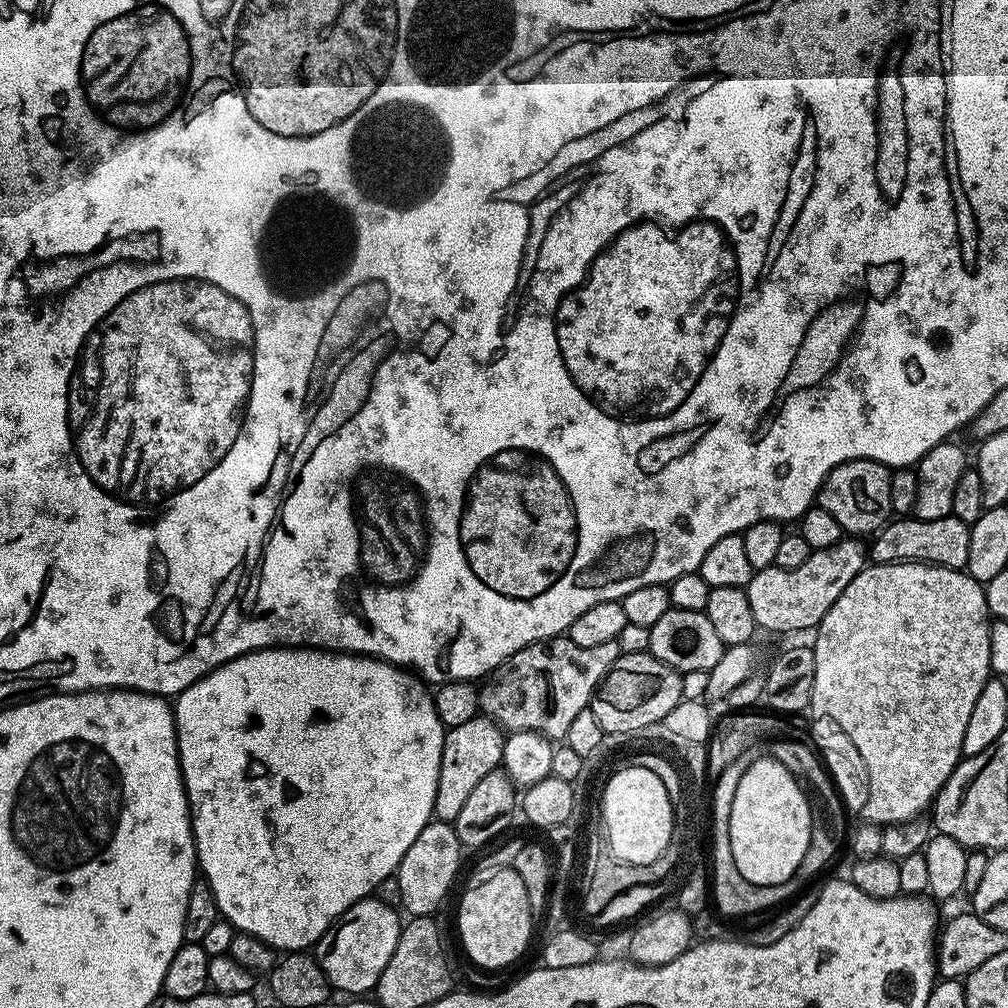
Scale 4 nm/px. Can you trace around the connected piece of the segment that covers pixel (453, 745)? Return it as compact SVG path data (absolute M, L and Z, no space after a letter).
M483 714L470 718L470 722L465 722L462 726L454 726L445 731L442 766L438 770L438 794L434 794L435 819L456 821L474 786L478 786L478 782L482 782L486 774L501 767L505 739L505 729Z

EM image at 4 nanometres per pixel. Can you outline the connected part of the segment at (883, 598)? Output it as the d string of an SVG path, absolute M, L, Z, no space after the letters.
M869 563L838 594L838 602L826 610L826 618L822 618L820 627L815 633L814 643L814 690L812 691L811 711L816 716L834 718L846 734L850 734L850 742L858 746L858 754L862 754L862 762L868 775L868 799L862 809L863 815L871 823L881 826L902 824L905 820L917 819L929 811L930 805L942 790L942 786L950 778L950 774L962 759L962 737L966 734L966 721L974 710L974 702L978 694L982 694L982 686L990 679L990 613L984 597L985 585L978 583L967 571L955 568L941 568L938 564L899 564Z

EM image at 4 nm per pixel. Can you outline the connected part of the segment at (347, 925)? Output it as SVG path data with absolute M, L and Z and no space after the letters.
M360 900L350 906L350 910L343 912L326 930L326 934L322 934L322 938L314 945L314 955L320 963L320 969L326 974L329 985L335 991L337 988L340 992L352 992L348 994L368 994L375 989L382 970L386 970L386 962L390 962L390 954L394 954L394 946L398 946L402 927L399 915L401 913L393 905L384 904L381 900Z

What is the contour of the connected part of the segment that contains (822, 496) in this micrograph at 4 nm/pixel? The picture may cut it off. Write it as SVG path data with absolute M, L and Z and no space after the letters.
M851 460L842 462L824 479L818 493L819 507L826 510L838 522L841 533L851 534L856 538L875 534L889 523L893 515L890 506L890 478L892 472L873 460Z

